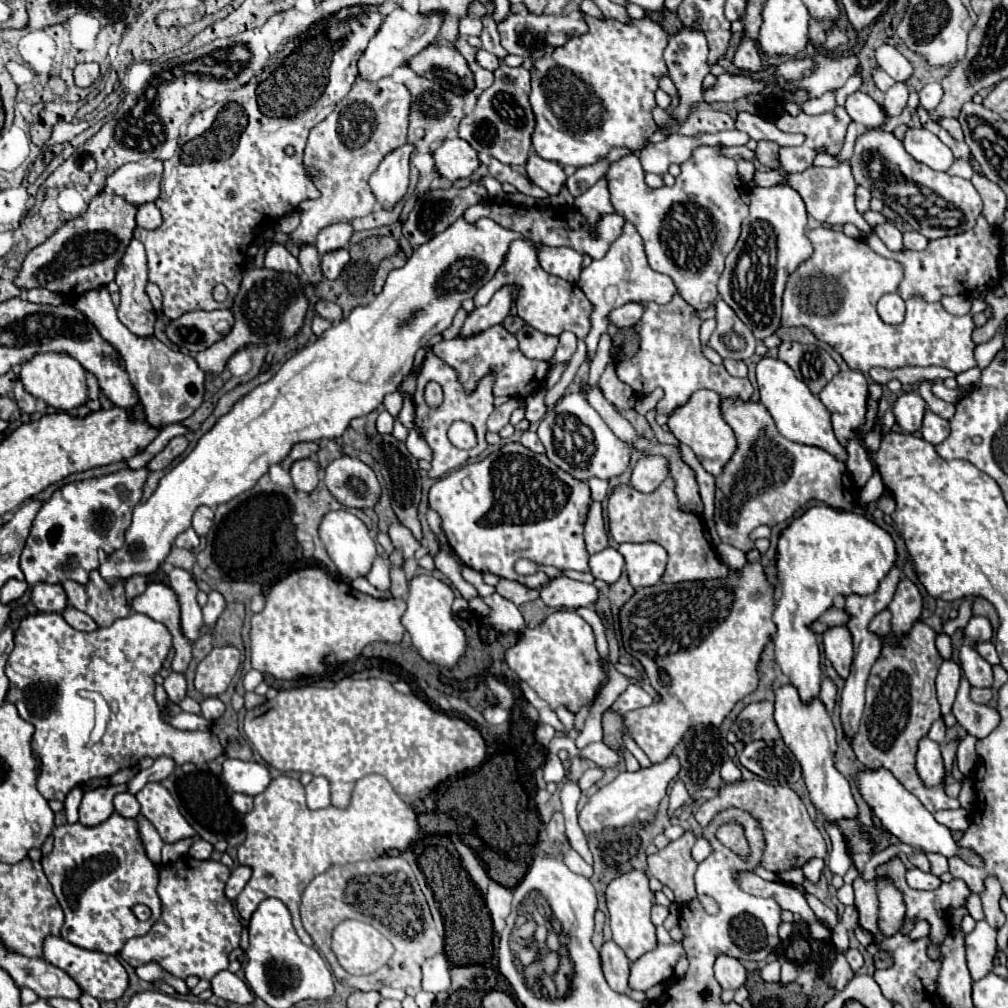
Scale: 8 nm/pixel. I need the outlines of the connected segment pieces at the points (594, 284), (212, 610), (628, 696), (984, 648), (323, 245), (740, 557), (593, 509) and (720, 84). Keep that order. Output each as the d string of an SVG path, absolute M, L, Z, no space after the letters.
M628 220L624 222L624 230L622 230L620 238L616 238L616 242L612 242L606 256L600 258L600 260L592 260L592 264L582 270L578 286L584 290L584 294L594 304L592 330L586 338L586 346L588 346L586 360L588 362L592 362L592 358L596 354L598 340L606 332L606 314L610 310L620 308L630 300L634 300L634 302L652 300L652 302L658 302L658 304L666 304L676 294L676 286L672 284L672 278L668 278L666 274L658 274L648 266L644 246L642 246L642 238L636 230L636 226L632 226L632 222L628 222Z
M210 592L210 596L208 596L208 604L202 608L206 626L214 626L214 624L218 622L220 614L224 612L224 608L226 608L226 602L224 602L222 594L220 594L220 592Z
M630 684L622 694L620 698L614 702L614 710L620 712L620 714L626 714L630 710L636 710L636 708L644 708L644 706L650 706L654 700L648 692L644 692L640 686L636 684Z
M984 642L984 644L978 644L976 646L976 650L978 650L978 654L986 660L986 662L990 662L992 666L996 666L996 664L1000 664L1000 658L998 658L998 654L996 654L996 648L994 648L994 644L990 644L990 642Z
M340 222L340 224L332 224L326 226L324 230L320 230L318 238L316 238L316 250L320 256L332 252L332 250L340 250L344 246L348 246L350 236L352 236L352 226L348 222Z
M718 544L716 554L726 566L730 566L734 570L740 570L744 566L744 562L746 562L746 554L742 550L734 548L734 546L728 546L728 544Z
M592 502L592 506L590 506L586 528L584 528L584 540L586 540L586 548L590 554L596 554L608 546L608 530L602 520L600 502Z
M724 72L722 76L718 76L718 82L712 88L704 90L704 100L708 104L712 104L712 102L734 102L742 96L756 94L762 88L764 88L764 82L760 82L748 74L730 76Z

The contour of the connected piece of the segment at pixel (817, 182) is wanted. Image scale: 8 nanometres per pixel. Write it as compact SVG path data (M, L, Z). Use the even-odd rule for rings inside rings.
M840 164L836 168L808 168L804 172L796 172L796 174L780 174L778 170L770 170L770 172L758 172L756 170L756 184L764 186L764 188L772 188L772 186L792 186L800 198L806 204L806 212L822 222L822 224L854 224L858 226L862 232L866 232L870 236L870 226L866 224L866 220L858 214L856 206L854 206L854 190L856 190L856 182L852 178L850 166L848 164Z

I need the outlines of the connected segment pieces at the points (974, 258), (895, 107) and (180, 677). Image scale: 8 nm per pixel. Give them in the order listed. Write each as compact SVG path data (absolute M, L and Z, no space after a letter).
M984 216L978 218L978 232L968 230L958 236L948 236L940 240L932 240L924 252L890 252L876 234L866 240L868 246L884 256L884 258L894 258L904 266L904 278L898 286L898 294L908 300L914 294L924 296L928 302L936 302L944 296L952 294L972 294L972 290L980 284L984 286L994 286L1000 280L1000 256L1002 256L1002 246L1000 246L1000 230L990 226Z
M894 84L892 88L888 88L884 92L884 108L886 108L886 114L892 118L892 116L900 116L902 110L906 108L906 102L908 102L908 88L906 84Z
M172 672L164 680L164 688L166 688L166 694L168 694L168 702L180 704L184 700L184 696L186 696L186 678L184 678L184 674Z

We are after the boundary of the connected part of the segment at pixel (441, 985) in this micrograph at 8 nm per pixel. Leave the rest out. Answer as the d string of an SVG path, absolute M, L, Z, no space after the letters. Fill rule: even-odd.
M444 954L434 956L422 966L422 986L424 992L446 992L450 988L450 964Z

